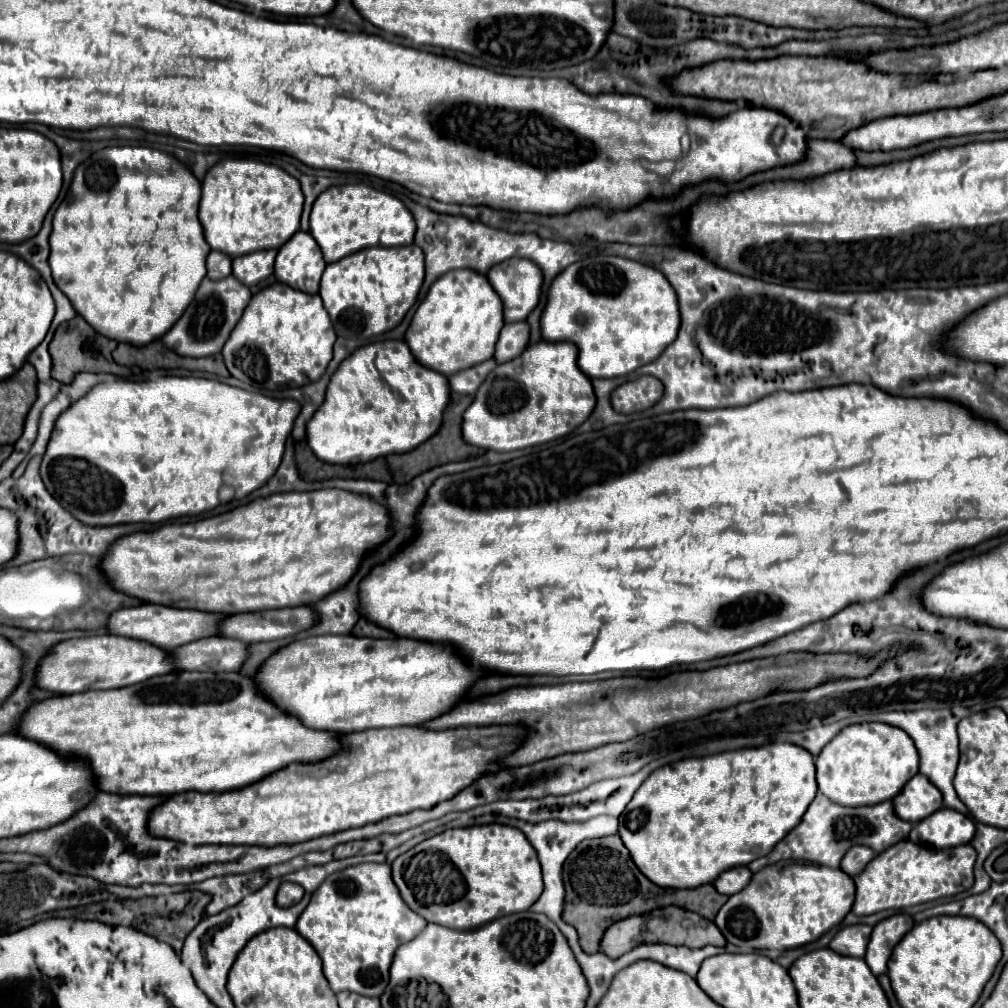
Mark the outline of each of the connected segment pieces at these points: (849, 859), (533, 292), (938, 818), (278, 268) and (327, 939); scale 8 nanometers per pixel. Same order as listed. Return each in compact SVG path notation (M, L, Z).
M856 846L856 848L850 848L846 854L844 854L844 860L840 864L840 870L846 872L848 876L856 876L872 858L876 856L876 852L868 846Z
M504 260L504 264L496 264L486 278L502 300L506 322L526 320L540 300L542 270L532 260Z
M940 808L932 816L914 824L910 832L912 842L932 848L954 848L960 844L968 844L972 838L974 822L952 808Z
M298 230L296 236L292 236L278 250L274 276L276 280L296 290L318 294L324 268L326 268L326 262L322 258L322 250L316 244L316 240L308 232Z
M358 864L334 872L328 876L328 880L324 880L324 884L320 884L320 888L312 894L306 910L300 914L296 930L318 952L324 966L324 976L328 978L334 992L350 990L362 996L380 996L388 986L388 970L396 948L418 936L426 924L428 922L412 912L400 898L400 892L390 876L390 864Z

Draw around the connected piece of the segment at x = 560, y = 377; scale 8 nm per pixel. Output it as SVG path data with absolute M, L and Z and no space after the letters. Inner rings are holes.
M540 340L518 358L498 364L462 416L464 440L478 448L512 452L570 434L590 416L596 404L590 378L580 372L576 358L578 348L572 342Z

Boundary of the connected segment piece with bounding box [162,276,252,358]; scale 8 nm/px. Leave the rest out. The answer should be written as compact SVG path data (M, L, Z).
M226 276L222 280L204 278L202 284L198 286L194 300L184 310L184 314L176 320L176 324L164 334L162 342L180 356L200 358L200 356L218 354L224 342L228 340L232 328L240 320L244 308L248 306L250 296L252 296L250 290L244 284L240 284L234 276Z

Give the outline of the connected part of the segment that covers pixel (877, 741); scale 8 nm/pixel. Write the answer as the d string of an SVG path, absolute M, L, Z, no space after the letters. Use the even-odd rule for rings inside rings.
M870 722L846 726L832 738L816 760L818 790L844 806L868 806L894 800L904 784L918 774L918 750L912 738L890 724Z

